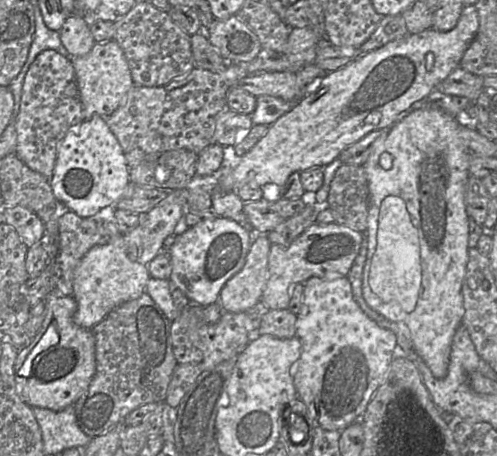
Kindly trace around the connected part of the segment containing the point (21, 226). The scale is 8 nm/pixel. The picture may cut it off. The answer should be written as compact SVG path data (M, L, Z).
M15 206L4 210L5 222L13 226L28 248L40 244L45 226L37 214L23 206Z

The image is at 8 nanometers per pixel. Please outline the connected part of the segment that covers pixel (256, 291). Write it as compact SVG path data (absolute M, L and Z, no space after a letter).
M254 233L243 268L220 291L218 303L224 311L245 312L261 300L268 279L271 245L267 234Z

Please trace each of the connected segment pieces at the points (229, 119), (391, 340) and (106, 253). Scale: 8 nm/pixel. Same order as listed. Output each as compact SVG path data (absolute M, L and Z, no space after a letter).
M226 108L216 120L214 142L222 146L235 145L253 125L250 114L242 114Z
M311 277L304 282L300 311L296 320L296 337L302 346L301 356L294 369L294 386L298 399L307 406L315 427L342 431L359 420L368 403L389 371L396 347L396 336L380 327L359 307L351 284L344 277Z
M173 190L158 206L146 214L140 214L140 223L133 230L123 233L113 242L95 245L85 254L74 270L72 296L77 302L77 310L73 315L76 325L91 330L115 308L139 298L146 292L146 286L151 277L149 264L160 252L165 252L165 246L183 223L186 211L186 190Z

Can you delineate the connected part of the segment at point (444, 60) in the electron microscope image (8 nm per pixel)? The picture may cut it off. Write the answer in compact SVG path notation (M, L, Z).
M465 5L457 25L450 31L443 32L432 27L417 34L408 33L404 38L391 41L378 49L369 51L338 70L326 72L326 74L321 79L319 79L314 84L314 86L312 86L311 88L305 88L307 89L307 94L297 102L297 104L292 110L285 113L272 125L269 126L268 132L256 143L254 147L252 147L244 156L242 156L240 163L235 169L222 168L221 165L220 169L217 170L217 173L219 175L218 189L221 191L236 192L236 190L240 186L245 184L248 184L251 187L261 187L267 183L274 183L279 186L283 186L292 172L302 172L313 167L324 168L334 159L337 159L339 154L344 149L359 141L371 131L375 131L378 129L389 129L401 117L408 114L407 111L413 104L424 100L441 81L443 81L454 69L459 67L465 51L468 49L469 45L471 44L478 32L478 28L479 16L475 5Z

